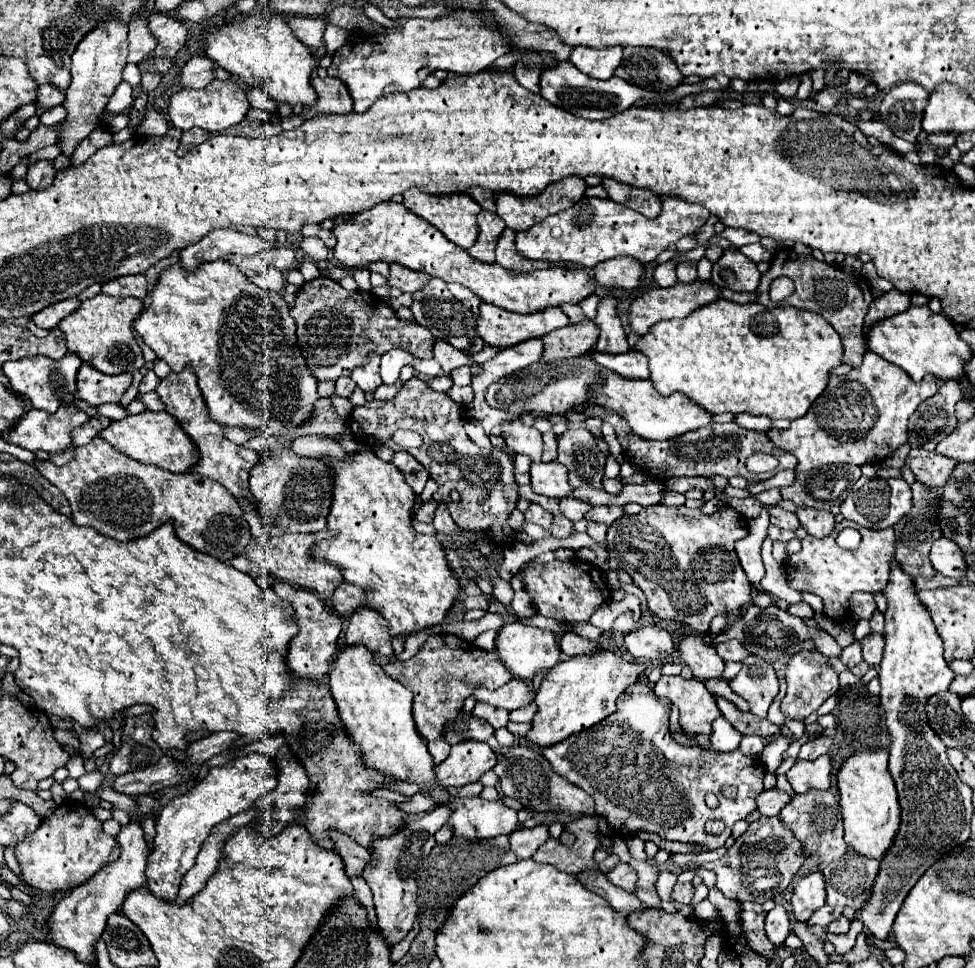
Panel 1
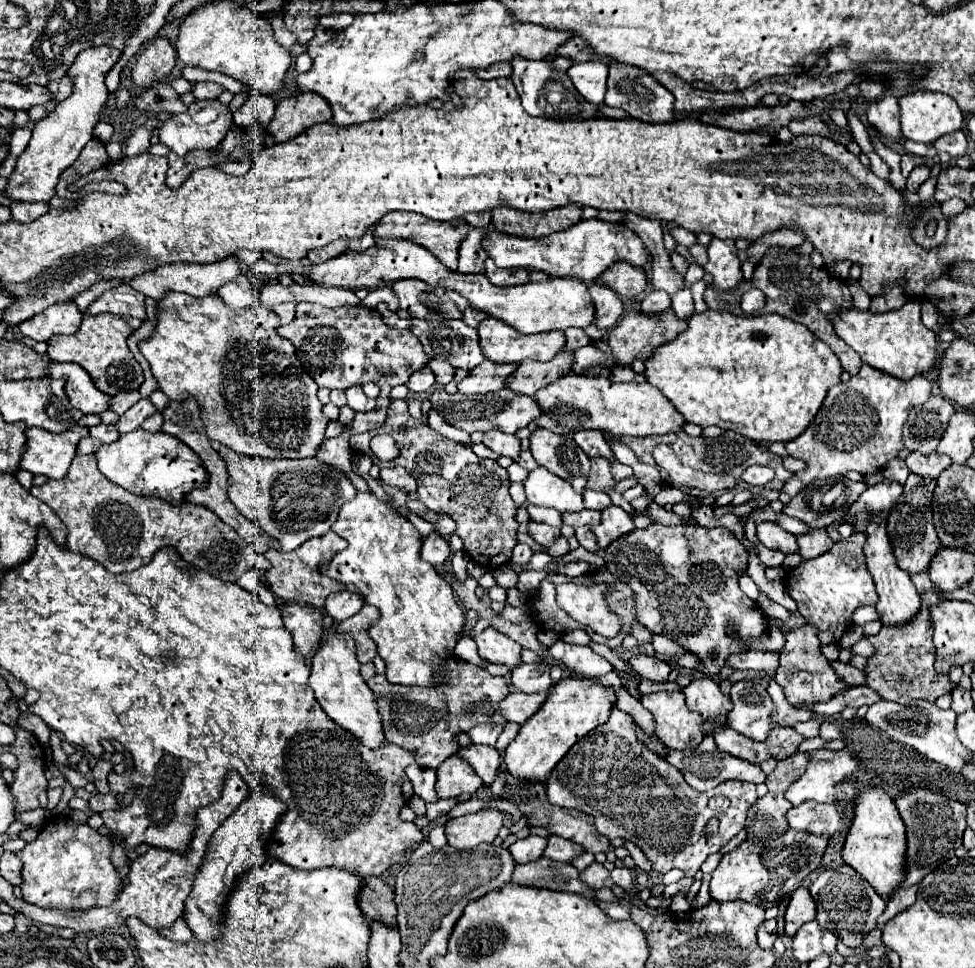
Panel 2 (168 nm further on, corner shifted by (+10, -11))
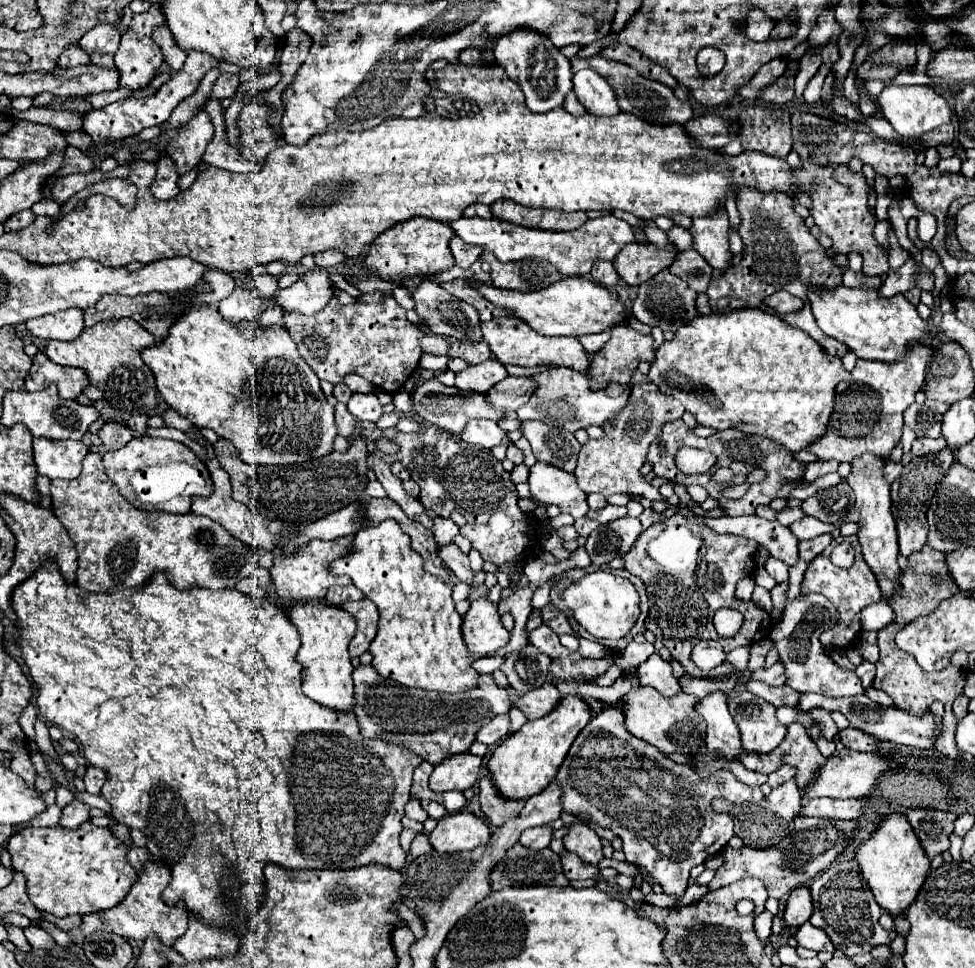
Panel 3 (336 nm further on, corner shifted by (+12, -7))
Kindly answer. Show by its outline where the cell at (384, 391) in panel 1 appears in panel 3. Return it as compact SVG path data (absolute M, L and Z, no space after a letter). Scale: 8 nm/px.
M333 288L331 301L312 316L297 312L284 314L284 327L297 343L301 357L317 373L319 379L325 379L333 385L343 383L351 373L357 373L377 385L385 393L397 393L409 375L417 369L421 347L419 337L423 335L417 325L407 321L405 309L397 305L391 295L385 295L383 303L367 305L355 301L353 305L341 305L337 301L337 291Z

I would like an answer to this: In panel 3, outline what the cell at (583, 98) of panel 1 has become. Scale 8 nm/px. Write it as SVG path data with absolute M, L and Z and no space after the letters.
M515 29L497 41L493 53L497 55L497 65L501 65L509 79L513 79L523 89L529 111L545 113L555 107L563 107L567 93L573 89L569 75L571 63L557 47L551 45L549 39L545 39L545 35L539 35L531 29Z

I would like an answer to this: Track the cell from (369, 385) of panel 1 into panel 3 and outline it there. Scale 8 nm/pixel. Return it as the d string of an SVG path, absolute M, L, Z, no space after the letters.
M353 393L347 403L347 409L361 421L377 423L379 417L383 415L383 407L375 393Z

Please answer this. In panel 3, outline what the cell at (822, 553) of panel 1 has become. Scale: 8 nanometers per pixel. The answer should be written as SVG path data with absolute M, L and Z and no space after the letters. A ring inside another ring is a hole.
M855 535L851 537L839 537L837 541L833 541L821 555L817 555L811 563L809 563L809 569L805 571L805 577L803 577L803 583L801 583L801 593L807 595L807 593L823 593L839 612L839 621L835 627L821 633L821 643L823 645L835 645L835 647L847 647L847 645L853 645L855 637L859 635L861 631L861 623L859 623L859 611L875 601L881 599L881 589L877 585L877 579L875 575L871 573L871 569L867 567L867 563L863 561L861 557L861 549L859 549L859 541ZM841 541L849 541L853 547L855 547L855 561L849 569L841 569L841 567L835 567L829 559L833 547Z

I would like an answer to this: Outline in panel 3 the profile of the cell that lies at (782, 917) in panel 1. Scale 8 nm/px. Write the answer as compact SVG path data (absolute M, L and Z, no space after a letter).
M763 911L755 917L755 933L759 939L769 939L773 927L773 915L769 911Z

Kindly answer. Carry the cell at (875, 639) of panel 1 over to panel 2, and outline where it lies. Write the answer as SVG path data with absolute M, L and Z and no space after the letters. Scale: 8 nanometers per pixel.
M941 589L933 591L923 591L921 593L921 609L919 615L915 615L911 621L903 625L883 625L881 631L875 637L867 637L877 653L867 661L867 685L879 693L881 699L885 701L895 701L895 703L909 703L913 699L927 699L935 701L945 693L951 693L957 685L949 681L949 676L937 673L933 669L935 661L935 645L931 641L933 637L933 621L929 609L937 603L945 601L945 595Z

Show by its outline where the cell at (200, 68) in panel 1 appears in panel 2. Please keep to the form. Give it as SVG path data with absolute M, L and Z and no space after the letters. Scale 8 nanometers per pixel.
M209 81L193 83L193 95L195 95L195 99L217 99L223 91L225 91L225 87L217 85L217 83L209 83Z

